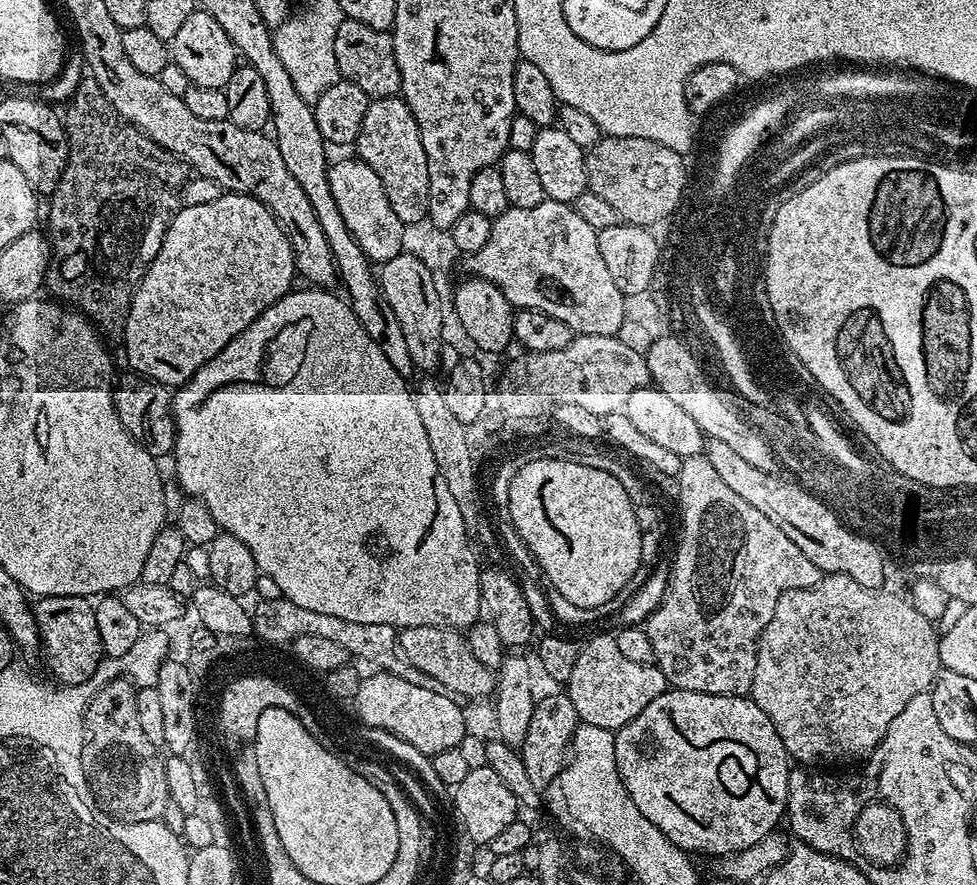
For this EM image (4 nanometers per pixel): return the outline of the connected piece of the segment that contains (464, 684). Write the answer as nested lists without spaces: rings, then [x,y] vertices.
[[[414,626],[399,629],[399,648],[405,658],[414,666],[428,674],[430,678],[438,678],[439,682],[450,688],[453,695],[491,697],[496,691],[497,677],[493,669],[487,668],[474,658],[467,639],[459,631],[434,626]]]

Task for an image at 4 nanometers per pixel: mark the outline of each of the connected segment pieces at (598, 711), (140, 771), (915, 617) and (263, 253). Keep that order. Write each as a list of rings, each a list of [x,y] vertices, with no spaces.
[[[615,635],[592,636],[585,643],[578,654],[578,662],[574,662],[574,670],[570,673],[566,685],[566,694],[570,702],[574,702],[577,717],[590,726],[602,726],[619,730],[626,726],[654,698],[663,692],[669,691],[670,685],[666,674],[655,664],[643,664],[625,658],[618,651],[618,642]]]
[[[128,680],[101,683],[84,710],[82,770],[97,809],[125,824],[162,820],[168,787],[161,753],[138,726],[137,685]]]
[[[828,574],[820,583],[809,588],[791,588],[778,598],[778,606],[774,606],[774,618],[766,626],[766,630],[760,636],[760,645],[756,651],[756,665],[754,666],[754,682],[750,699],[770,718],[778,738],[782,738],[782,746],[788,752],[793,761],[800,766],[816,766],[821,760],[824,764],[840,764],[843,760],[860,760],[872,755],[872,752],[882,742],[884,735],[890,730],[890,722],[902,714],[902,706],[910,702],[920,692],[928,692],[931,689],[937,672],[942,665],[940,662],[940,636],[934,627],[933,621],[928,620],[910,604],[903,595],[891,596],[888,590],[877,590],[858,586],[854,578]]]
[[[220,194],[217,200],[208,200],[205,204],[192,204],[189,208],[188,205],[181,207],[180,212],[172,219],[162,238],[162,246],[158,250],[154,262],[150,262],[150,266],[140,279],[136,293],[132,295],[132,305],[128,311],[122,337],[124,356],[128,359],[129,366],[132,367],[129,369],[133,373],[147,376],[148,379],[156,380],[165,386],[185,384],[203,364],[210,362],[210,358],[217,356],[232,339],[238,334],[242,334],[242,330],[246,330],[246,326],[250,326],[250,322],[254,322],[270,305],[281,300],[286,293],[293,291],[292,279],[297,279],[297,276],[294,250],[288,241],[288,236],[284,233],[284,227],[274,218],[272,211],[262,202],[255,200],[253,196]]]

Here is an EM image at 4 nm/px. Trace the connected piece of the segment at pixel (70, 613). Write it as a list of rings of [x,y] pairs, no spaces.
[[[41,596],[35,601],[36,629],[40,631],[40,642],[44,660],[48,668],[57,676],[59,683],[64,686],[84,684],[90,677],[101,671],[102,638],[98,638],[98,618],[96,605],[86,596]]]

